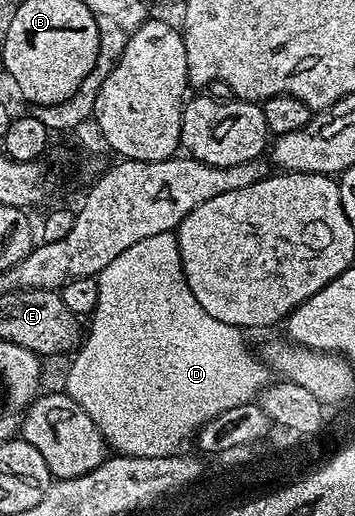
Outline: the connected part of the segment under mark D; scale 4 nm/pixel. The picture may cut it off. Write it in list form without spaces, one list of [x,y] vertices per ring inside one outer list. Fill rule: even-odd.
[[[173,233],[157,234],[148,236],[140,240],[140,244],[132,244],[132,248],[124,248],[108,268],[104,268],[96,275],[98,280],[98,303],[92,315],[94,327],[87,329],[84,334],[84,341],[79,345],[76,353],[69,359],[70,367],[66,370],[65,393],[70,395],[84,412],[92,418],[96,428],[106,439],[107,447],[111,451],[127,458],[163,458],[172,456],[170,450],[174,450],[182,438],[194,426],[198,425],[203,418],[209,418],[210,415],[219,415],[220,412],[228,412],[228,408],[236,408],[245,402],[252,402],[257,399],[258,395],[270,385],[272,381],[272,371],[265,362],[254,358],[246,351],[246,346],[242,343],[243,331],[237,326],[224,324],[224,320],[216,320],[196,304],[196,296],[192,296],[192,288],[188,288],[188,280],[184,276],[184,268],[180,260],[180,248],[178,239]]]

